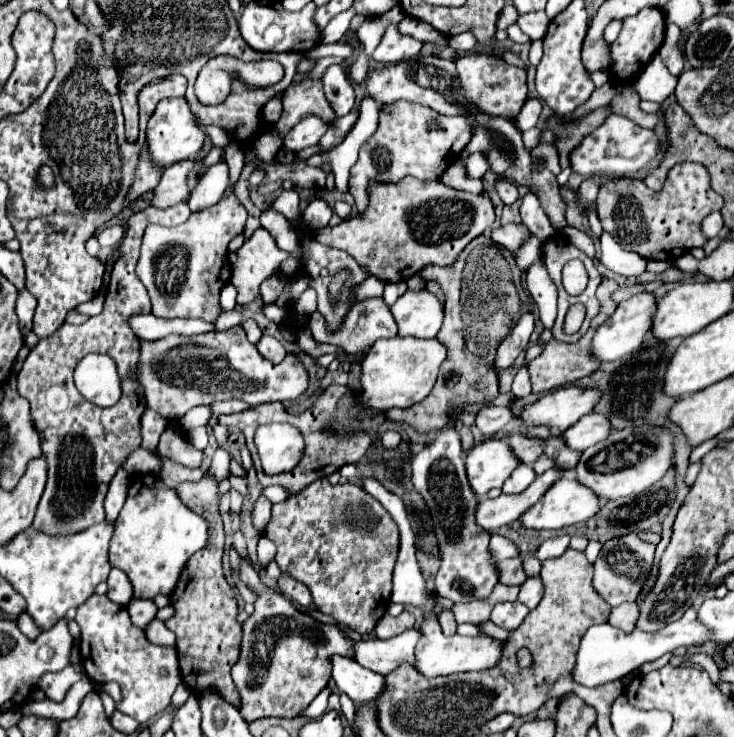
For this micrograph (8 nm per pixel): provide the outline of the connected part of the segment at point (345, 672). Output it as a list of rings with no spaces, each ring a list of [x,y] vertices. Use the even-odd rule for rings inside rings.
[[[331,656],[333,678],[337,682],[337,690],[345,692],[355,704],[373,702],[379,698],[379,690],[383,690],[383,676],[359,666],[353,658],[347,656]]]

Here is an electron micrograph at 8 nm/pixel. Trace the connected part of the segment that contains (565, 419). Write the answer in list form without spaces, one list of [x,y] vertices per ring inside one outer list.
[[[567,386],[555,392],[547,392],[539,400],[527,404],[519,418],[525,428],[547,426],[551,436],[563,434],[569,426],[573,426],[583,414],[591,412],[599,402],[599,390]]]

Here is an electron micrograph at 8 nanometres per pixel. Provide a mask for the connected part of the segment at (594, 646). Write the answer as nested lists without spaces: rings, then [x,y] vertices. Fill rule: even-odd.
[[[693,604],[679,622],[673,622],[657,632],[643,632],[639,628],[635,628],[633,632],[623,632],[623,630],[617,630],[615,626],[611,626],[609,622],[595,624],[585,632],[585,636],[581,640],[571,678],[581,686],[601,686],[601,684],[619,680],[619,678],[635,672],[641,664],[653,662],[659,656],[663,656],[665,652],[671,652],[679,646],[707,642],[707,630],[703,630],[703,626],[699,626],[699,622],[695,622],[695,618],[697,618],[697,610]]]

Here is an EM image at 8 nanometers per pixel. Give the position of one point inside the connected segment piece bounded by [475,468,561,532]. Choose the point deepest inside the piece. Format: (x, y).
(490, 515)

